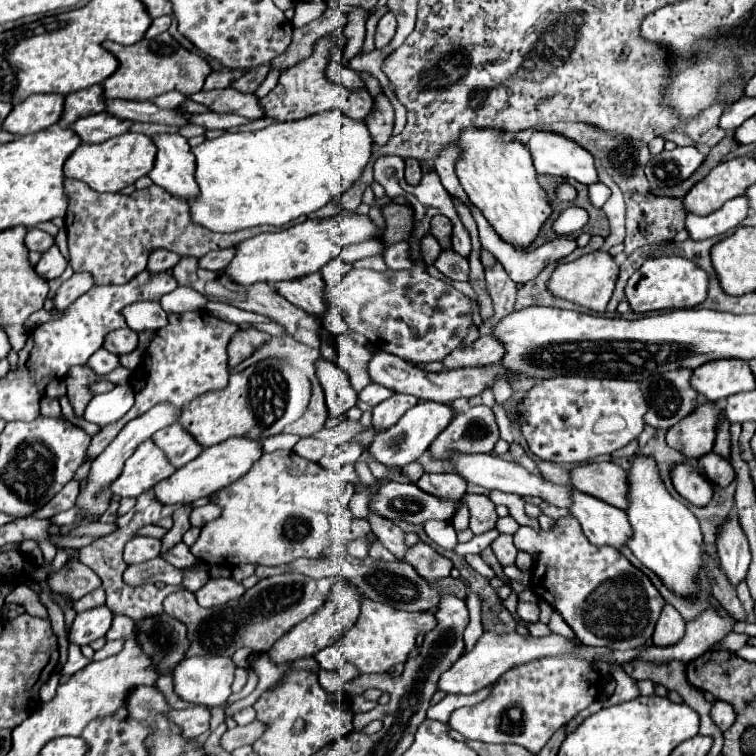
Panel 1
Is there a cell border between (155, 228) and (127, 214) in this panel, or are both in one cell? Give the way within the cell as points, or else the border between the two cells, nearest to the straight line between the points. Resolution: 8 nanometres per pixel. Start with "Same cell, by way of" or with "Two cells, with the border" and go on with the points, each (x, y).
Same cell, by way of (141, 219)

